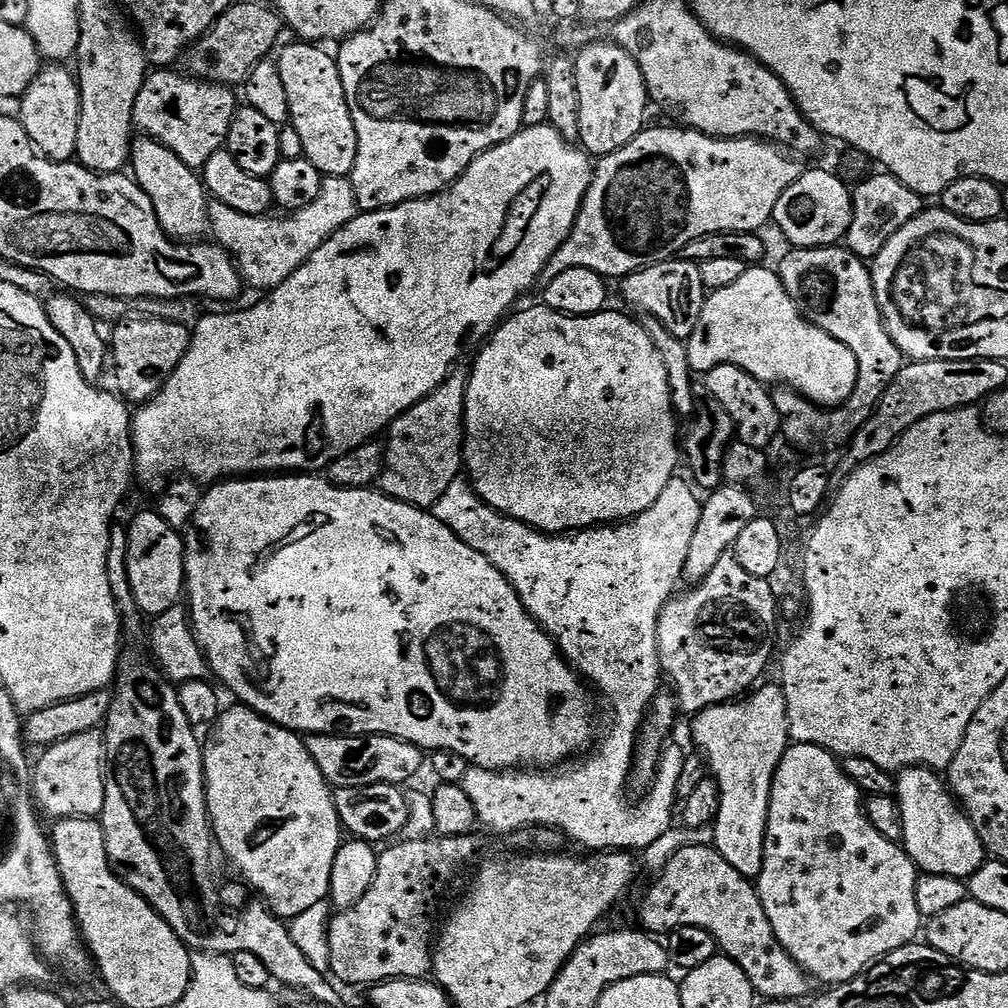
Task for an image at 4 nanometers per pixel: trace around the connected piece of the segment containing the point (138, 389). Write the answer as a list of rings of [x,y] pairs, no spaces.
[[[125,318],[111,329],[110,360],[116,363],[116,384],[125,401],[139,406],[157,396],[188,349],[190,332],[184,324],[155,318]]]

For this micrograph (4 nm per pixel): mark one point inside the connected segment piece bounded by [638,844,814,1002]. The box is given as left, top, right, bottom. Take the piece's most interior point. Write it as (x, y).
(698, 887)

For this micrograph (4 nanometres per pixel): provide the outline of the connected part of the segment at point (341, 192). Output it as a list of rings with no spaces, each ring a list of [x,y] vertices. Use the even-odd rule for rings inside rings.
[[[342,176],[323,177],[318,198],[310,206],[287,214],[251,216],[238,214],[225,204],[209,203],[208,226],[215,243],[219,244],[240,270],[243,283],[252,288],[271,290],[282,286],[305,262],[342,226],[346,226],[358,214],[356,195],[351,179]]]

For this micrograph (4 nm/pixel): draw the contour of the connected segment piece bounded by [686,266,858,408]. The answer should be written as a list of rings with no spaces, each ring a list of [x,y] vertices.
[[[765,266],[749,267],[742,274],[742,278],[738,278],[738,282],[734,282],[734,286],[726,286],[726,290],[718,290],[711,293],[705,299],[702,306],[702,314],[698,318],[698,326],[694,326],[694,330],[689,334],[686,345],[689,354],[689,366],[693,373],[703,374],[711,370],[719,364],[729,364],[730,366],[738,366],[742,370],[746,370],[746,374],[750,374],[755,380],[759,380],[765,386],[787,386],[799,392],[800,395],[812,401],[813,404],[819,404],[822,408],[836,408],[839,404],[845,404],[850,398],[850,394],[854,390],[854,386],[858,382],[858,358],[854,358],[854,354],[842,342],[838,342],[838,338],[834,338],[830,334],[826,334],[826,330],[822,330],[817,324],[811,324],[804,317],[800,307],[792,301],[790,294],[786,290],[786,286],[781,282],[779,275],[775,271],[772,272]]]

